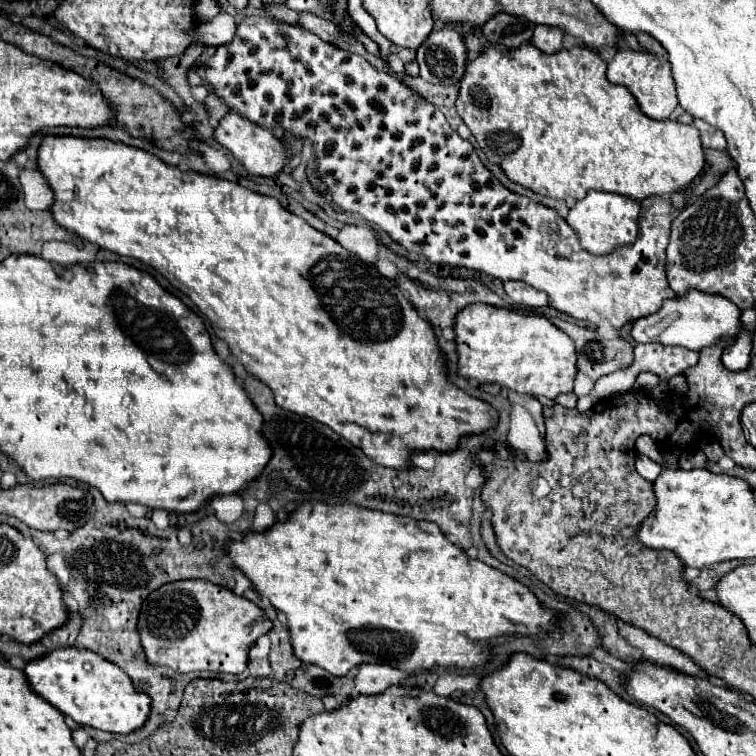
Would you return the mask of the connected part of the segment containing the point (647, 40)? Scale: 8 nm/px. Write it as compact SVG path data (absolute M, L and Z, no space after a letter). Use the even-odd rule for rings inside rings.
M636 33L636 39L638 39L638 43L640 43L646 51L650 51L650 53L654 53L654 55L664 55L664 53L666 53L664 47L662 47L656 39L652 39L650 35L646 35L646 33Z

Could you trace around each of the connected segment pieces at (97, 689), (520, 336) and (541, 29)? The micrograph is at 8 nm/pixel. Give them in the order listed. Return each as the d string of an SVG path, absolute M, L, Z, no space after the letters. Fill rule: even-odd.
M56 649L50 655L30 661L24 673L30 681L30 687L40 697L44 697L48 703L52 703L56 709L60 709L64 715L72 717L80 725L128 735L142 729L150 715L150 697L136 691L132 679L122 669L118 669L118 665L102 659L88 649ZM84 663L90 663L92 669L86 671Z
M474 303L458 313L454 333L456 333L456 345L460 357L458 371L468 379L476 379L478 383L498 383L516 393L526 393L534 397L544 395L548 399L556 399L562 393L572 393L574 389L574 379L578 375L578 369L576 369L576 349L572 345L572 339L542 315L534 315L534 313L522 315L494 305Z
M536 25L532 35L532 45L536 45L544 53L556 53L562 49L562 37L564 33L558 27Z

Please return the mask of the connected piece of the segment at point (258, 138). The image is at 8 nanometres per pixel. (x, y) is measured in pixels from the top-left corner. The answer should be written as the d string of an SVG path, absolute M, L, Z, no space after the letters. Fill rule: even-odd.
M230 111L230 113L220 121L220 125L216 127L216 133L214 133L214 135L216 135L216 139L218 139L226 149L232 151L232 155L234 155L242 165L246 165L246 169L248 169L250 175L274 177L274 175L278 175L278 173L290 163L290 159L292 159L292 151L290 151L290 147L288 147L282 139L274 137L268 129L264 129L264 127L260 127L260 125L244 119L242 115L238 115L238 113L234 113L234 111Z

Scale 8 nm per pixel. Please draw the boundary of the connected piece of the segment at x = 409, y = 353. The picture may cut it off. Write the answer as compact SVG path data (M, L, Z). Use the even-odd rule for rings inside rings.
M48 135L42 141L42 147L38 151L38 167L42 175L48 179L50 187L54 189L56 201L52 205L52 215L56 223L60 223L64 229L76 231L82 239L96 243L102 249L114 251L124 257L138 259L140 263L156 269L160 275L164 275L172 287L182 291L192 299L192 303L200 309L204 317L208 317L214 333L228 343L230 351L242 359L244 367L256 375L260 381L264 381L276 397L276 405L280 405L286 411L292 411L302 417L312 417L314 421L320 421L328 425L332 431L336 431L340 437L350 441L352 445L360 447L372 461L392 467L392 469L410 469L412 467L412 453L414 451L454 451L460 445L460 439L464 435L480 435L488 429L494 429L498 425L498 411L484 403L482 399L476 399L456 387L448 379L448 367L442 359L440 345L436 341L432 325L418 313L418 309L408 301L404 293L400 293L398 285L390 279L384 279L374 265L368 267L368 263L362 263L362 259L348 249L344 249L338 241L332 237L320 233L318 229L310 227L304 219L296 217L294 213L286 211L274 197L266 197L260 193L254 193L238 183L224 181L220 177L202 175L196 171L180 171L178 167L162 163L156 155L146 153L136 147L128 147L124 143L112 143L108 139L78 139L78 137L54 137Z

